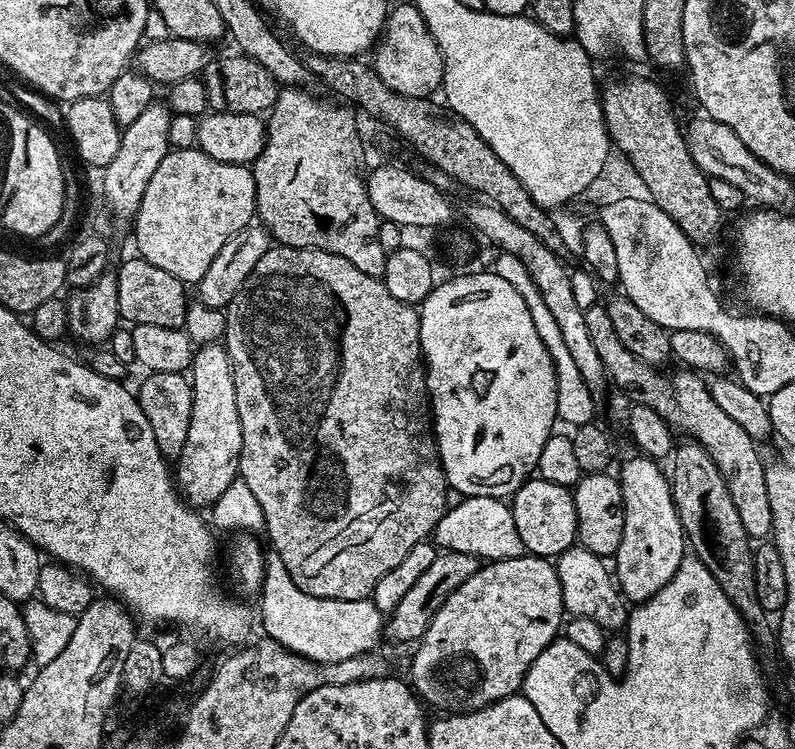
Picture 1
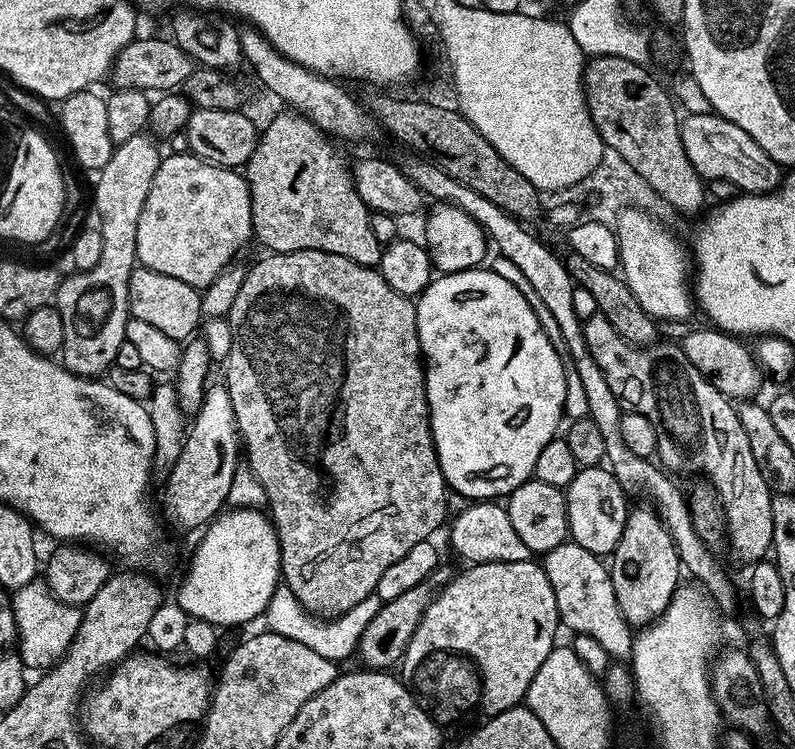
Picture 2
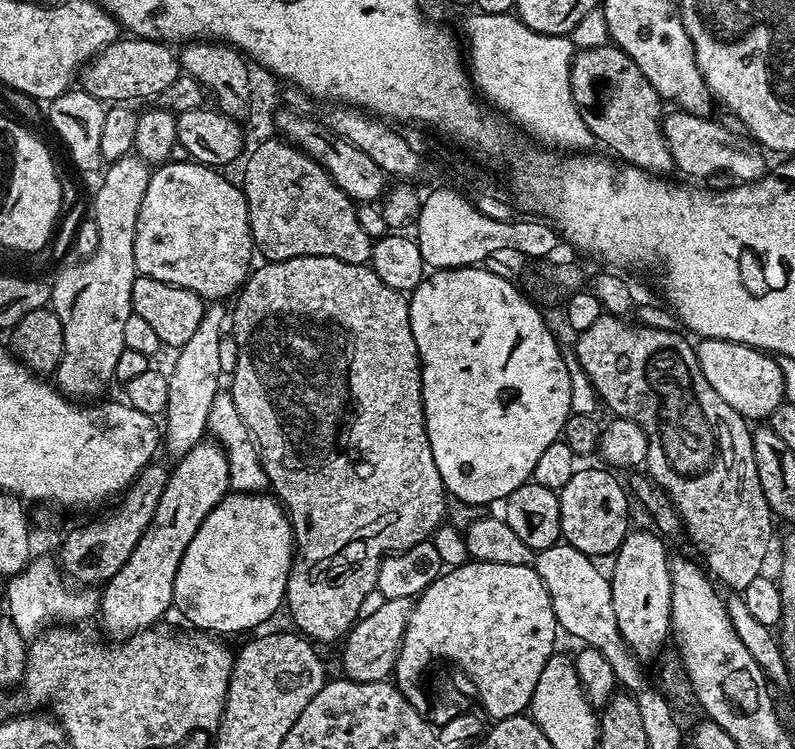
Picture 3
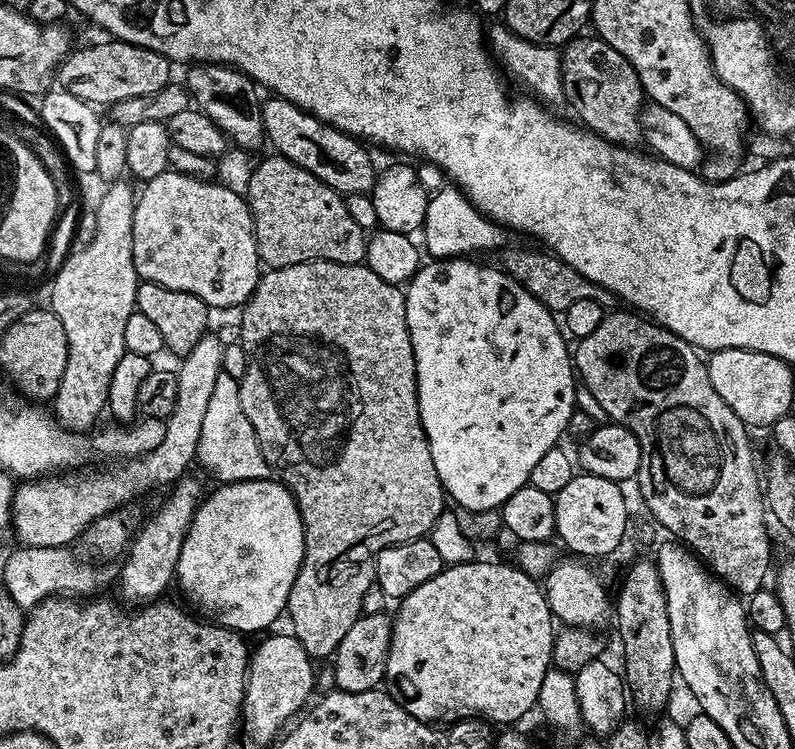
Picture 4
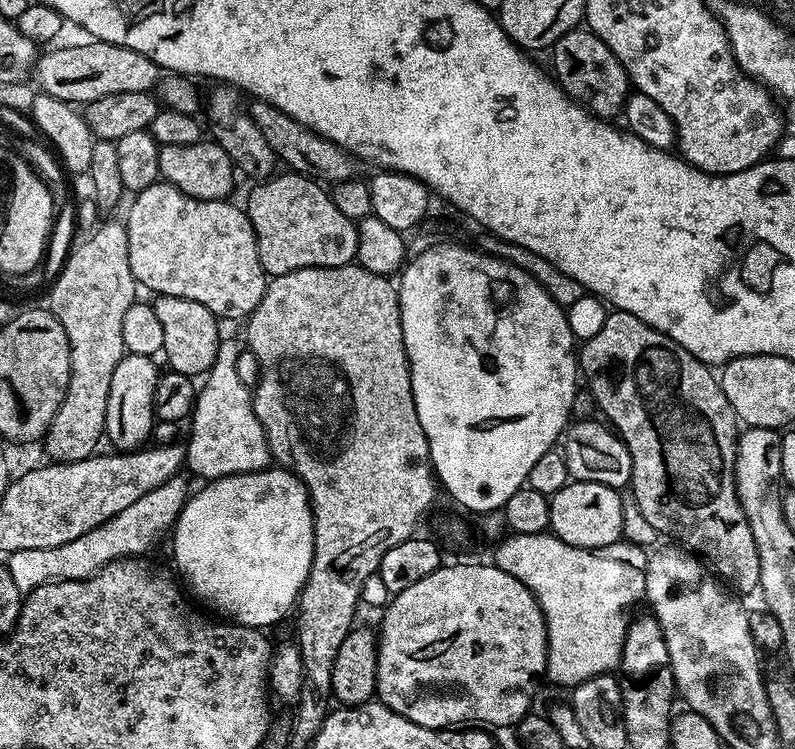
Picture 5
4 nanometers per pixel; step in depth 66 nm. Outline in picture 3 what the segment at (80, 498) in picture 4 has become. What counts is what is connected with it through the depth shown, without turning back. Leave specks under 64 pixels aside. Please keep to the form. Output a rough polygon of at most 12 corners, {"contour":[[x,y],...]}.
{"contour":[[220,302],[167,373],[163,447],[185,456],[208,432],[222,390],[218,346],[226,328]]}

